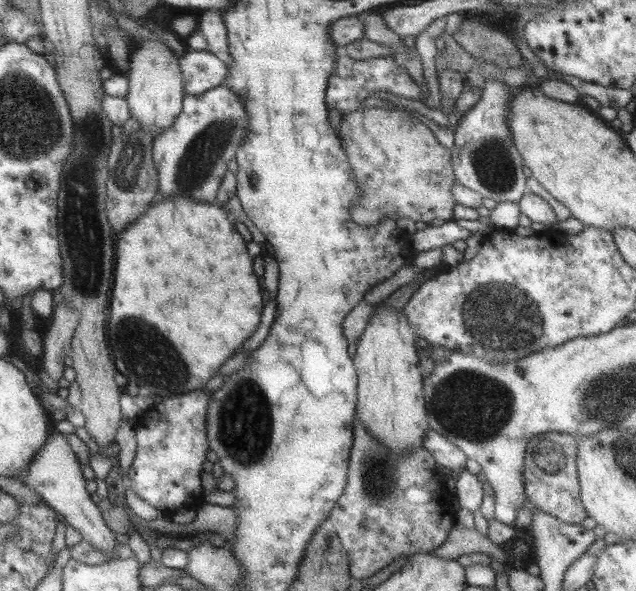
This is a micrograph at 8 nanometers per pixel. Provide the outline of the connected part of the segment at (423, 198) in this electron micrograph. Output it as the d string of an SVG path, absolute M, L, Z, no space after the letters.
M360 107L357 112L351 112L350 114L344 114L341 120L341 128L336 131L340 137L342 148L346 151L348 161L350 161L354 176L358 181L359 197L350 209L352 220L355 220L359 225L371 227L378 224L380 219L390 217L395 221L400 217L410 218L415 222L421 220L425 223L445 223L454 220L453 208L456 206L451 186L456 182L455 176L451 167L451 150L442 145L430 128L426 127L410 113L404 113L404 111L394 111L393 109L384 108L367 108Z

